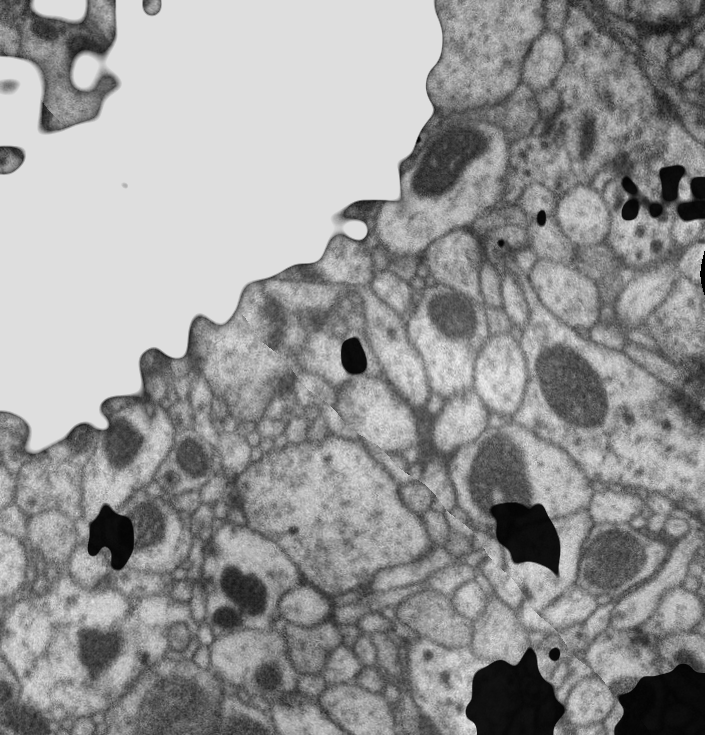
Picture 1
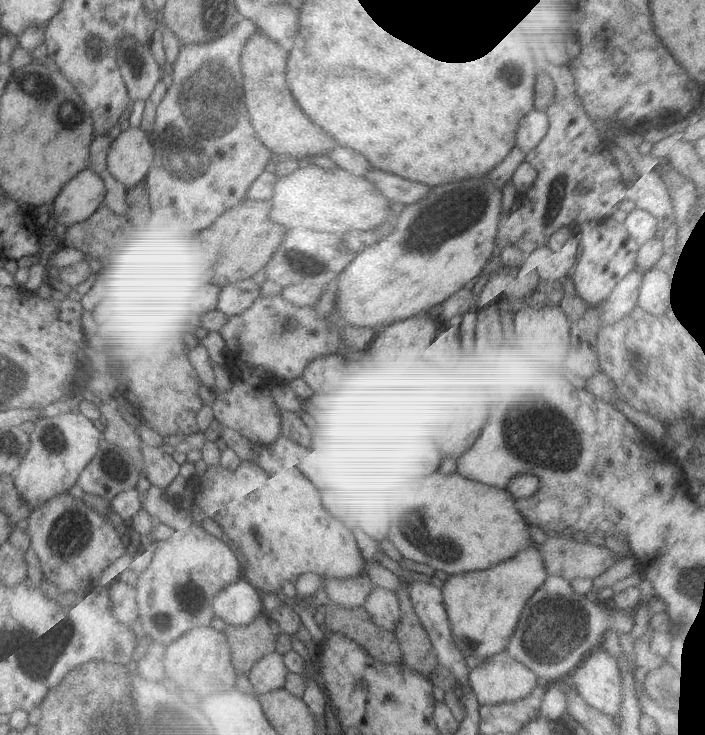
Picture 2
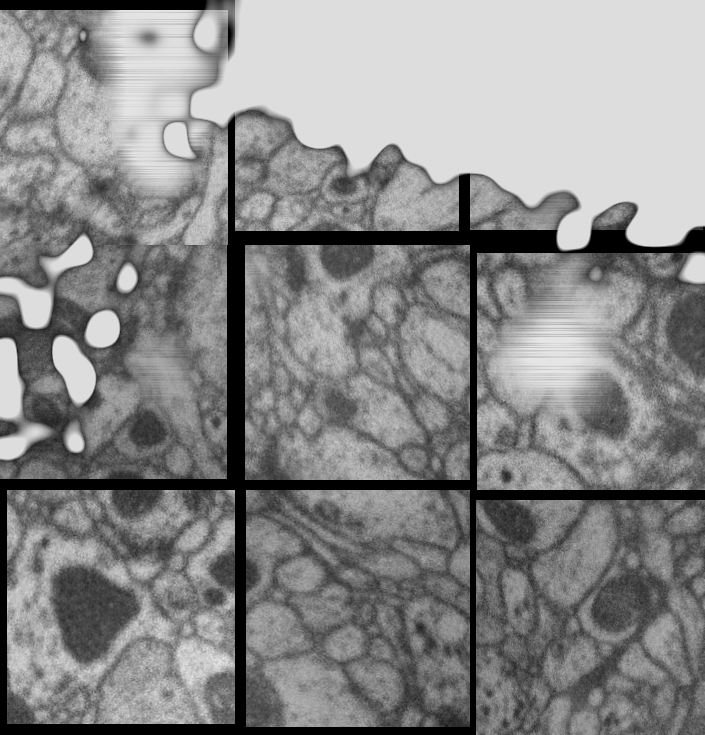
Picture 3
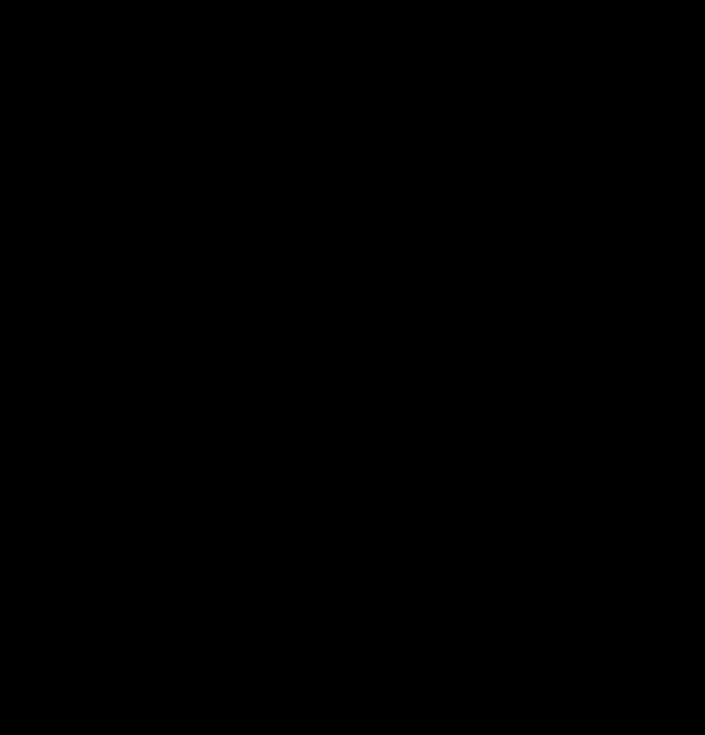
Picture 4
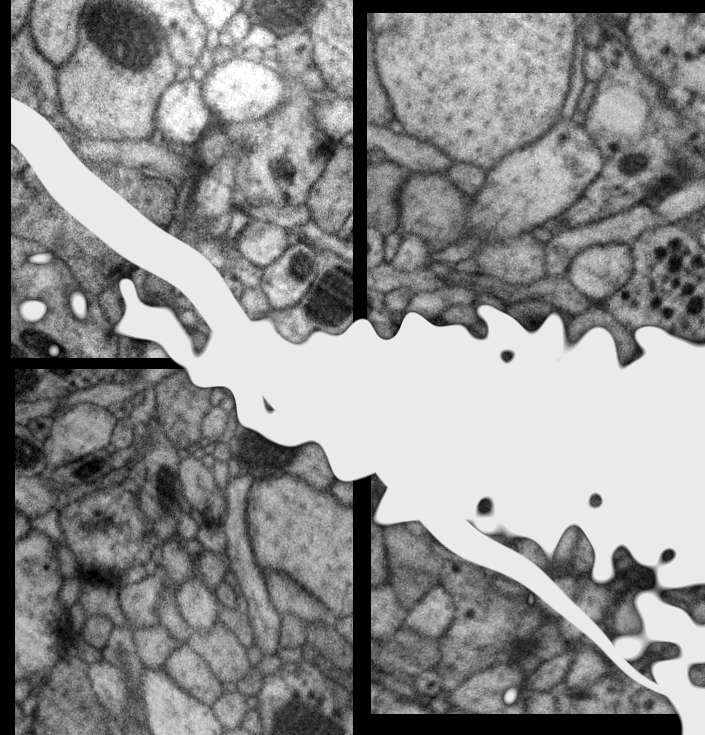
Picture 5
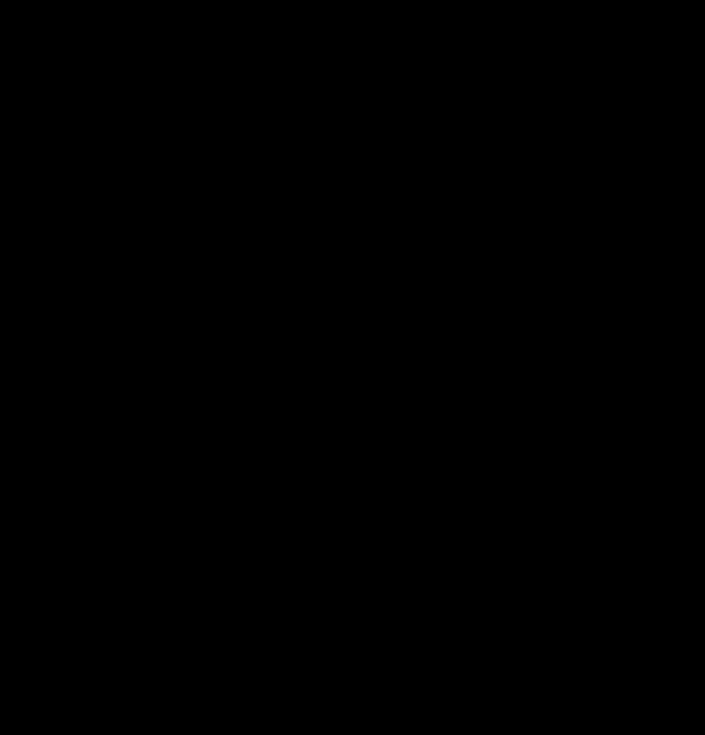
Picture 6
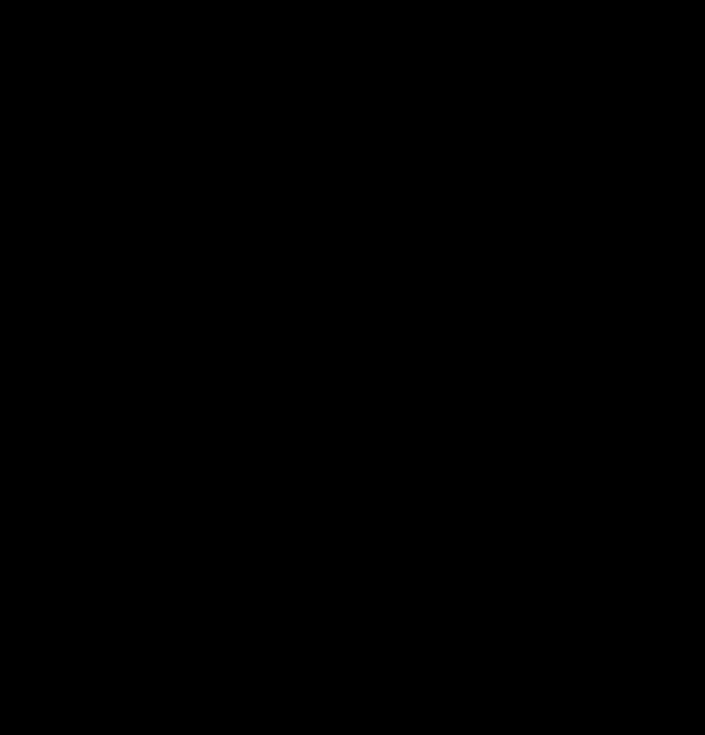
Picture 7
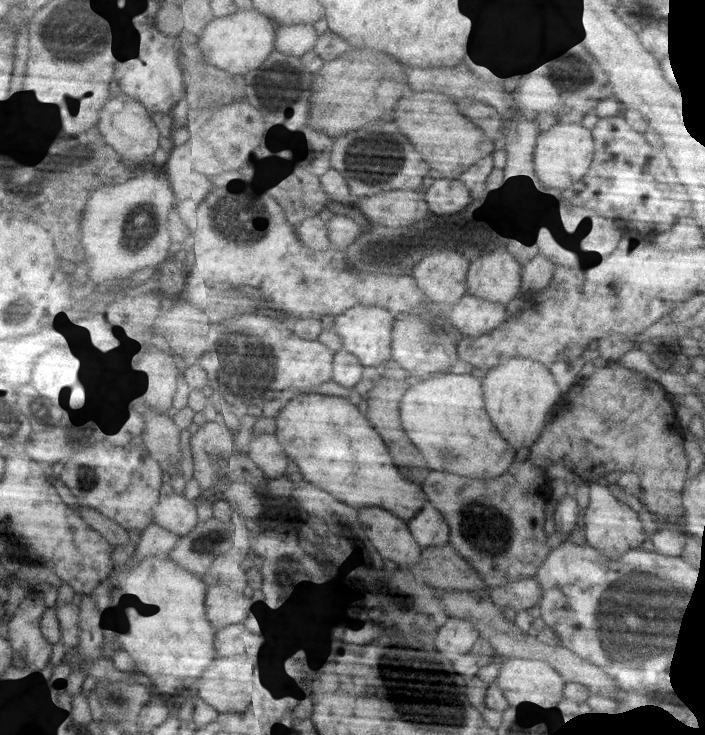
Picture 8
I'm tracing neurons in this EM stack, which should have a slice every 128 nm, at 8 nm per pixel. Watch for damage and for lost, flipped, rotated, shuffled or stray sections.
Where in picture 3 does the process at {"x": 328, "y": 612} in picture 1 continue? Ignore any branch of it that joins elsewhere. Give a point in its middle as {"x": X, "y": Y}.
{"x": 303, "y": 574}

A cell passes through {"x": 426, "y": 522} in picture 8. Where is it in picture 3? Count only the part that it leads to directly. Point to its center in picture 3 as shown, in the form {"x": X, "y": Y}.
{"x": 519, "y": 596}

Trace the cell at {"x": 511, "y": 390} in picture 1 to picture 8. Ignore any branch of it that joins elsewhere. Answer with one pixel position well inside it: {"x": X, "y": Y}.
{"x": 496, "y": 277}

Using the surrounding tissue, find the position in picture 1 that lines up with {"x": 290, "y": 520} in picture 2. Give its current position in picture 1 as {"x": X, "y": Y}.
{"x": 358, "y": 516}

